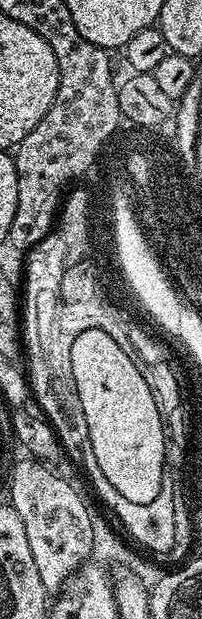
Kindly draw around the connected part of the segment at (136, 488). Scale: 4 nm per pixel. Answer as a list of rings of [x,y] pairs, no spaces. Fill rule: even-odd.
[[[89,328],[89,332],[81,332],[70,339],[71,371],[77,384],[77,396],[81,396],[81,408],[85,410],[89,440],[95,455],[99,457],[99,466],[107,470],[107,478],[127,494],[127,498],[135,498],[135,502],[147,502],[147,498],[155,495],[155,486],[159,486],[159,462],[163,458],[163,442],[159,442],[159,418],[155,418],[155,406],[151,406],[151,394],[147,394],[147,386],[143,386],[143,378],[135,374],[135,366],[119,354],[121,347],[106,333],[97,328]]]

